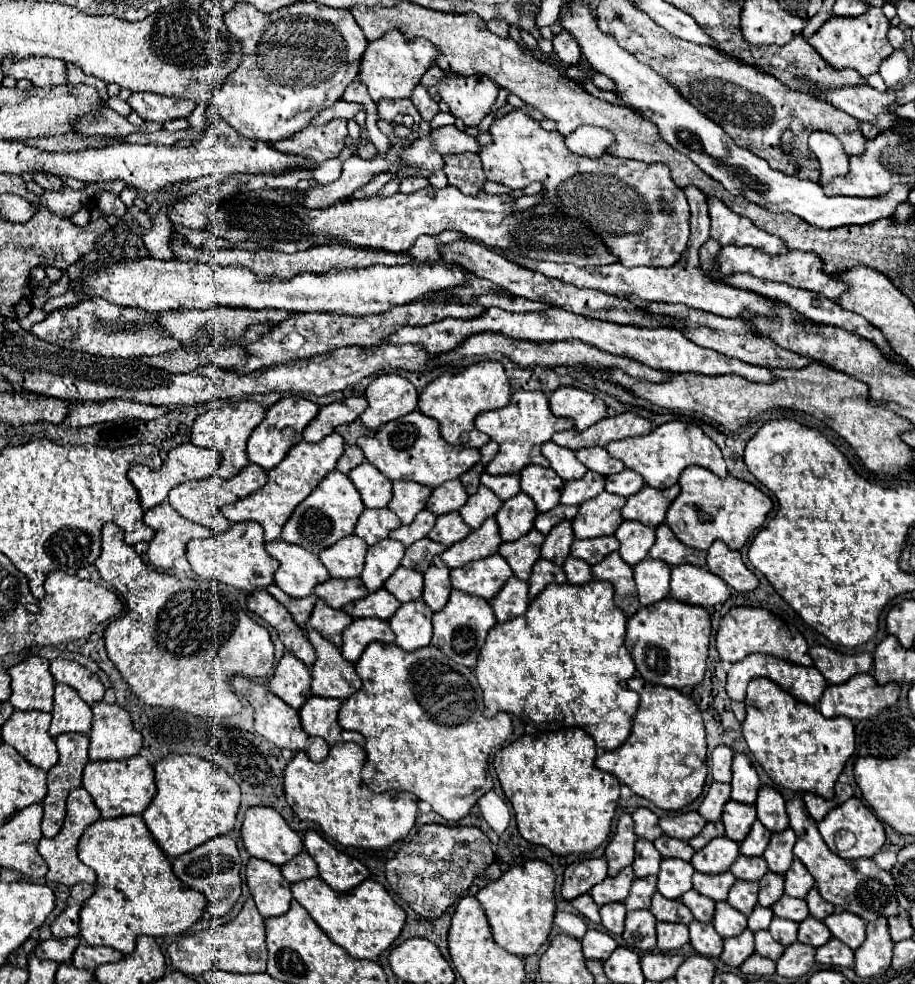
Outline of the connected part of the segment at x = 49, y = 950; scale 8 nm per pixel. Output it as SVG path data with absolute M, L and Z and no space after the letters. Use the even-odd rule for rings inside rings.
M70 936L70 938L50 938L50 940L44 940L36 946L36 954L40 954L40 958L46 958L46 960L54 960L58 964L62 962L70 962L72 958L72 952L76 950L76 946L80 944L80 938L76 936Z

